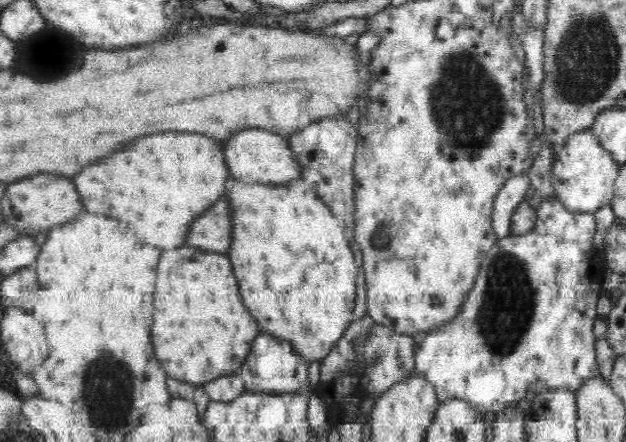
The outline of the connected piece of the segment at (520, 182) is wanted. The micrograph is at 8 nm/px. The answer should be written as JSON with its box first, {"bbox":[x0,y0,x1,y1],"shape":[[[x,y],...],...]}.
{"bbox":[491,172,530,240],"shape":[[[528,172],[514,174],[496,194],[491,217],[498,240],[511,235],[512,215],[516,213],[519,204],[525,201],[530,184]]]}

